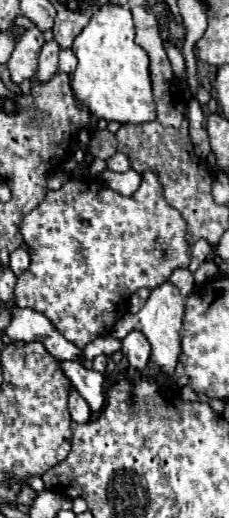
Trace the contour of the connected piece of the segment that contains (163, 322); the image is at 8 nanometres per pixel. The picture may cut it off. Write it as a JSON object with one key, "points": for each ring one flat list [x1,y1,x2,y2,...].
{"points":[[164,282,158,288,154,288,142,306,138,314,130,314,128,318,120,318,112,330,112,336,116,340,122,340,128,332,140,330,148,338,152,346,152,356,150,360,156,362,166,374,172,374,180,356,180,332,182,332,182,316,184,316,184,298,180,296,178,288,172,282]]}

